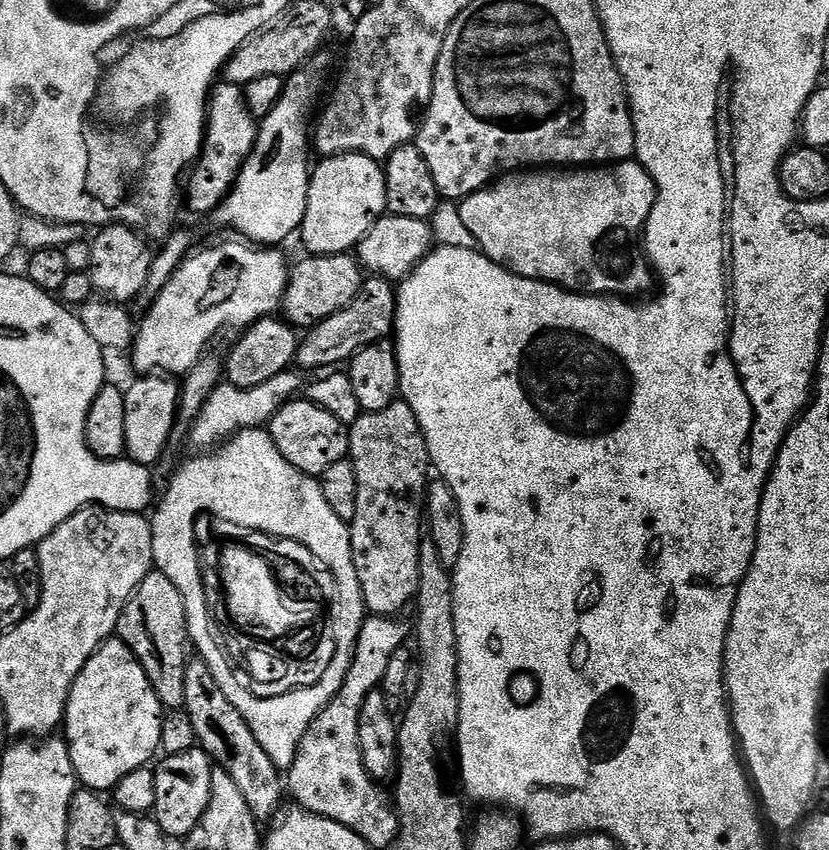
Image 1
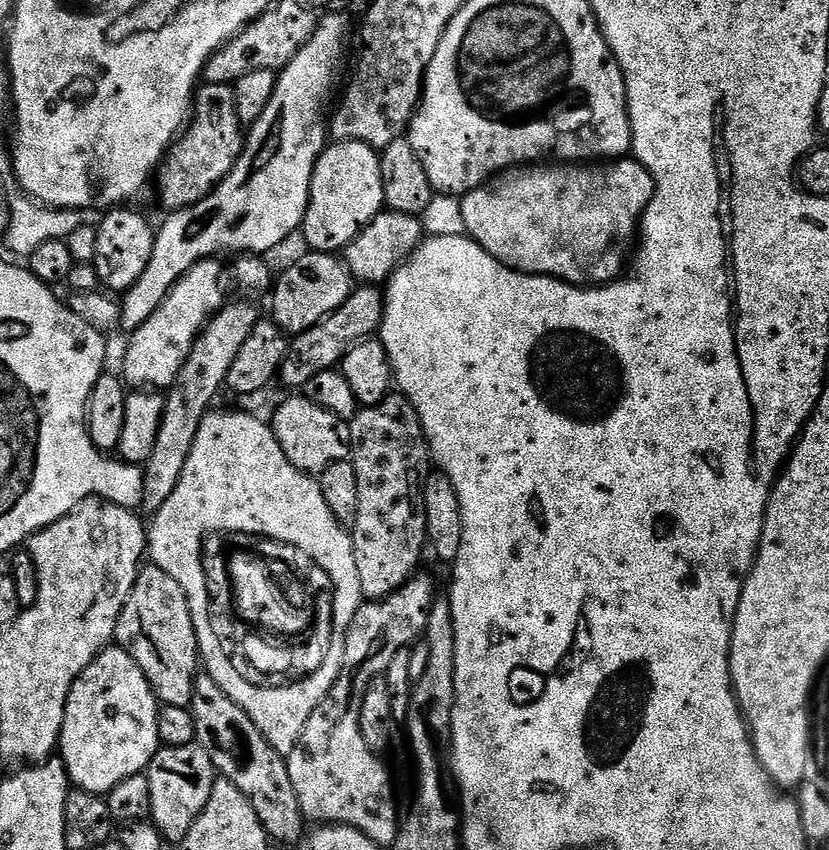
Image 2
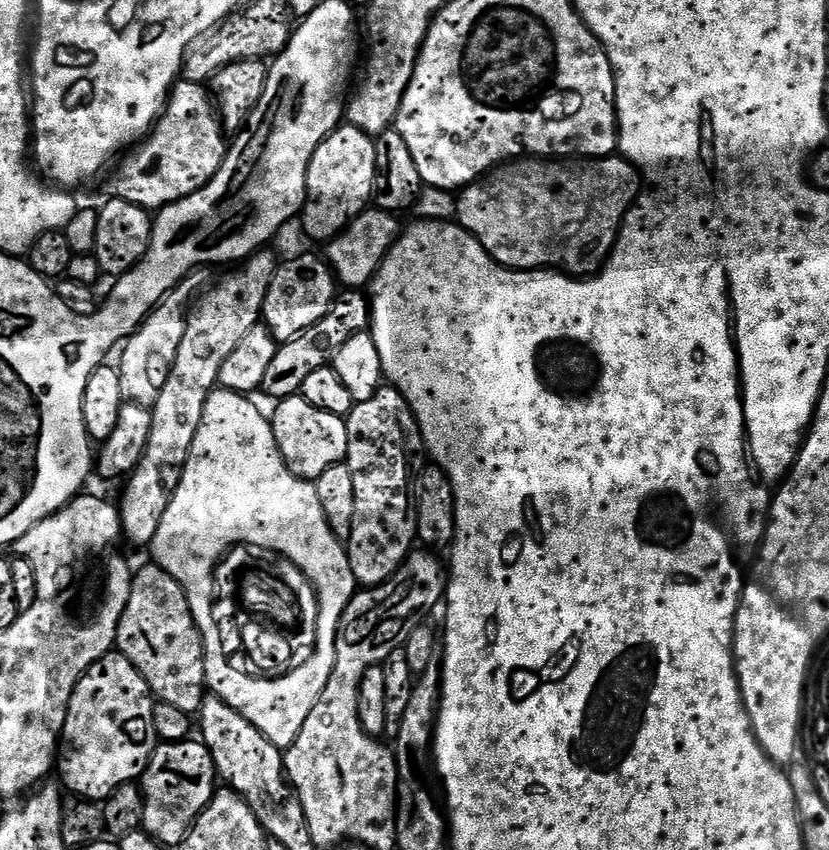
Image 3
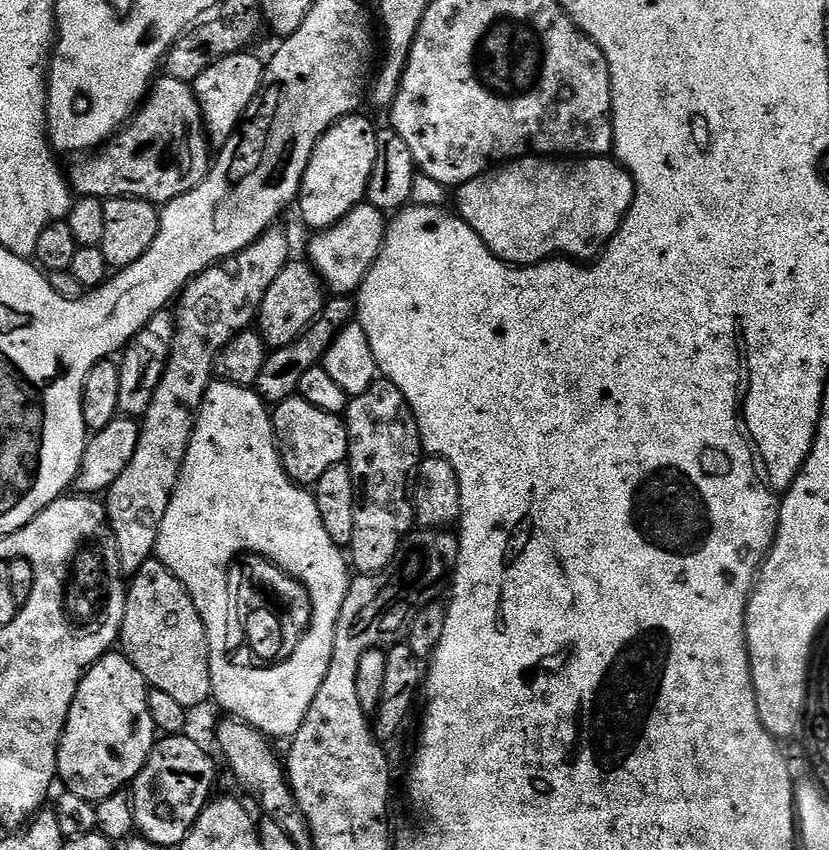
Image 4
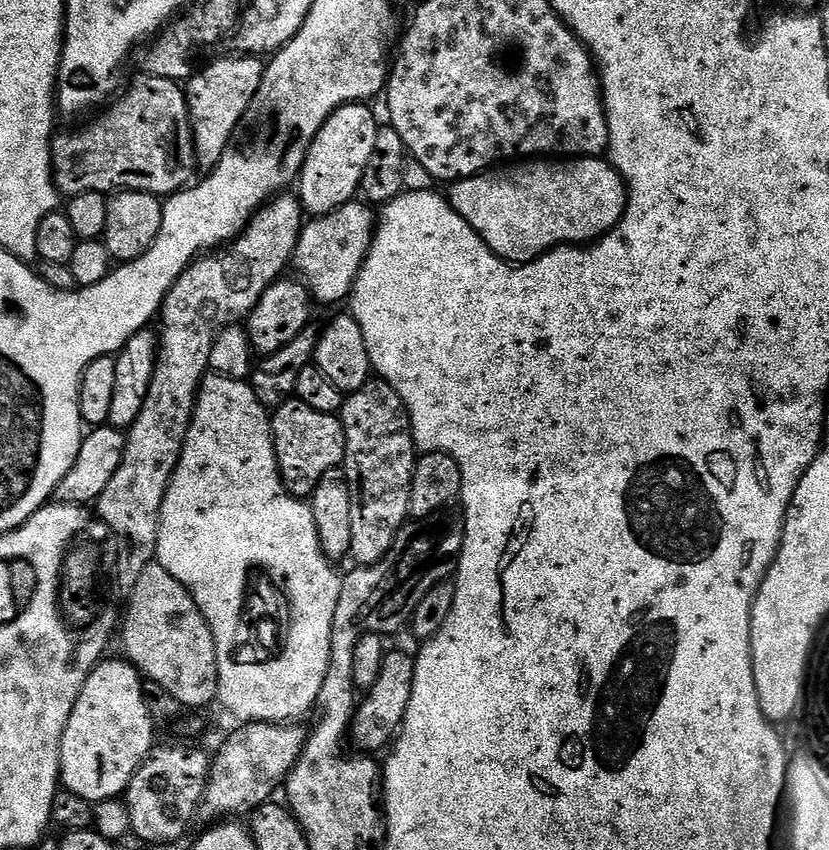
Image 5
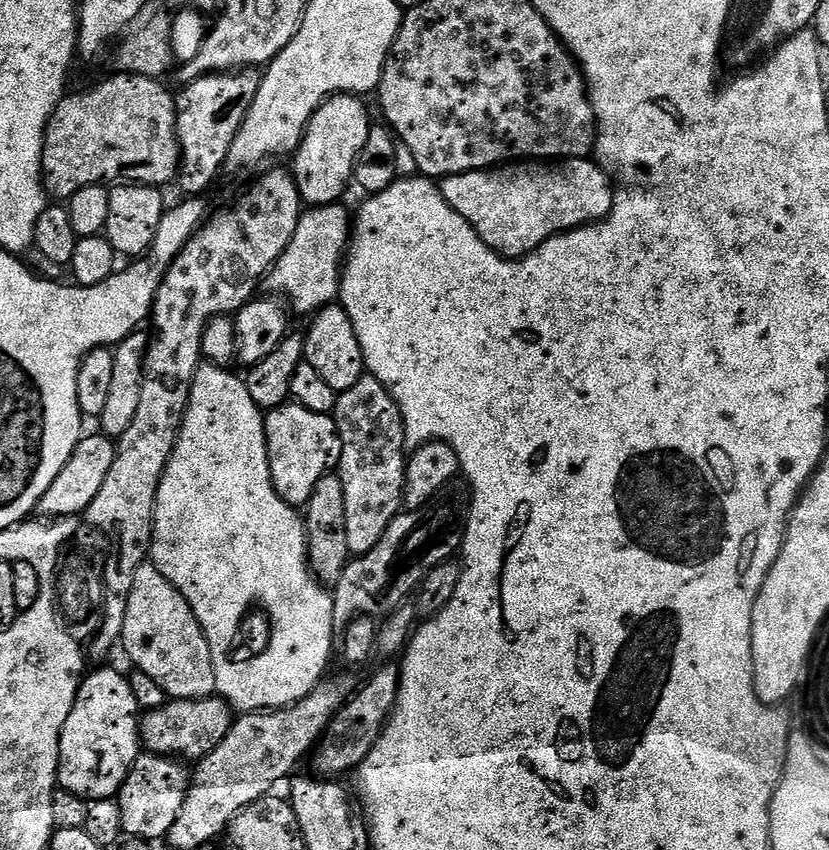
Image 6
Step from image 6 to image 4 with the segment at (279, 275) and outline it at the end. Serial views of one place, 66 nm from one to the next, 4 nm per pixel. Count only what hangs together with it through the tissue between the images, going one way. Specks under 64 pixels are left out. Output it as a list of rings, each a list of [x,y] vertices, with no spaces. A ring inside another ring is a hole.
[[[365,202],[354,206],[354,210],[334,226],[319,229],[313,235],[316,237],[308,244],[306,260],[316,269],[316,275],[323,280],[325,289],[332,296],[351,297],[359,289],[382,250],[389,223],[385,212]]]

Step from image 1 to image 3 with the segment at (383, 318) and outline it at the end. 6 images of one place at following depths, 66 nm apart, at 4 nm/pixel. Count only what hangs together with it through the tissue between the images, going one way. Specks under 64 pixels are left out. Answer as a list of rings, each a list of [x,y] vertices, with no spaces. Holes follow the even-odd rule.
[[[344,290],[336,297],[336,302],[326,314],[326,318],[318,318],[310,330],[302,330],[298,338],[279,345],[274,354],[273,362],[264,379],[263,395],[268,395],[272,402],[279,402],[297,395],[306,382],[306,378],[314,370],[322,370],[329,367],[332,360],[354,338],[354,334],[362,334],[369,331],[372,323],[372,305],[369,297],[360,290]]]

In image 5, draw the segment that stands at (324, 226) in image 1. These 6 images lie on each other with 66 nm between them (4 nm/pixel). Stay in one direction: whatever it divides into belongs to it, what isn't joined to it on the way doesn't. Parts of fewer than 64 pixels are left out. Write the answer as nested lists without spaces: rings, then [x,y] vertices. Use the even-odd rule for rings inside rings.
[[[364,102],[342,106],[338,110],[334,110],[330,114],[330,118],[326,118],[322,130],[318,130],[298,177],[298,189],[300,188],[298,199],[303,204],[305,213],[311,214],[313,217],[324,216],[338,206],[357,199],[362,174],[366,170],[366,162],[370,162],[370,154],[374,154],[374,141],[378,139],[378,130],[381,127],[376,121],[375,114],[368,108],[371,107]]]

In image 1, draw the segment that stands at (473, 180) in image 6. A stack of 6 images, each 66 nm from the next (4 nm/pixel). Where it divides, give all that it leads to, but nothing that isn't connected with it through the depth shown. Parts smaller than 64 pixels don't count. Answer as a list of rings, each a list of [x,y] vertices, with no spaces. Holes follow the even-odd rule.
[[[613,162],[607,166],[580,166],[575,170],[517,170],[507,178],[500,178],[495,181],[491,186],[482,188],[480,191],[470,194],[465,200],[459,201],[459,208],[462,216],[463,225],[470,230],[470,234],[476,239],[476,248],[483,252],[485,256],[489,256],[495,264],[500,264],[507,270],[507,272],[513,272],[519,276],[525,276],[531,280],[545,280],[548,284],[558,284],[561,288],[567,288],[570,292],[578,292],[581,294],[607,294],[613,298],[640,298],[645,294],[643,292],[653,291],[654,288],[654,269],[651,264],[648,263],[648,257],[642,247],[642,233],[646,222],[650,218],[650,210],[656,208],[656,181],[654,177],[649,174],[647,168],[643,168],[639,162]]]

